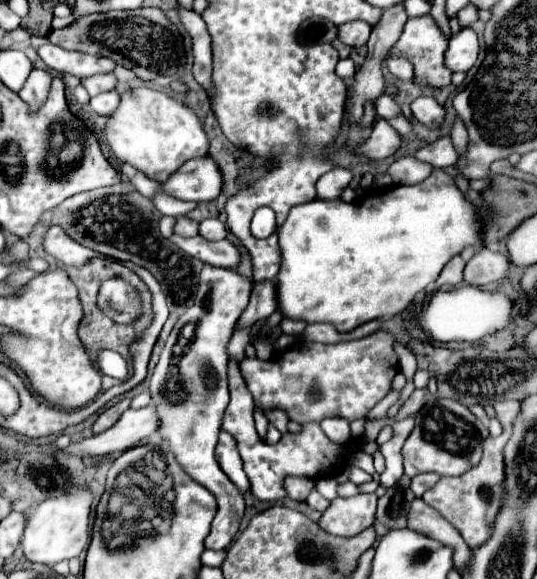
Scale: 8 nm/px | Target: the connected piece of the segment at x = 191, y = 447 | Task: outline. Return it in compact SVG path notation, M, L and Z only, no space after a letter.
M205 266L201 272L201 280L199 280L199 292L195 298L193 308L189 308L173 326L165 348L161 352L161 358L155 366L155 374L151 376L151 396L153 396L153 404L157 406L159 418L161 418L161 438L171 442L171 450L177 458L177 462L181 464L181 468L199 484L203 484L215 498L217 498L217 516L211 524L211 532L205 538L205 548L211 550L225 550L235 532L239 530L241 524L241 516L245 510L245 500L241 490L237 490L237 486L225 476L225 472L219 468L217 458L215 458L215 446L217 446L217 436L221 430L221 418L223 412L229 404L229 390L227 390L227 344L235 332L235 324L237 318L243 314L245 306L249 304L249 296L251 296L253 284L239 276L237 272L229 270L229 268L215 268L215 266Z

